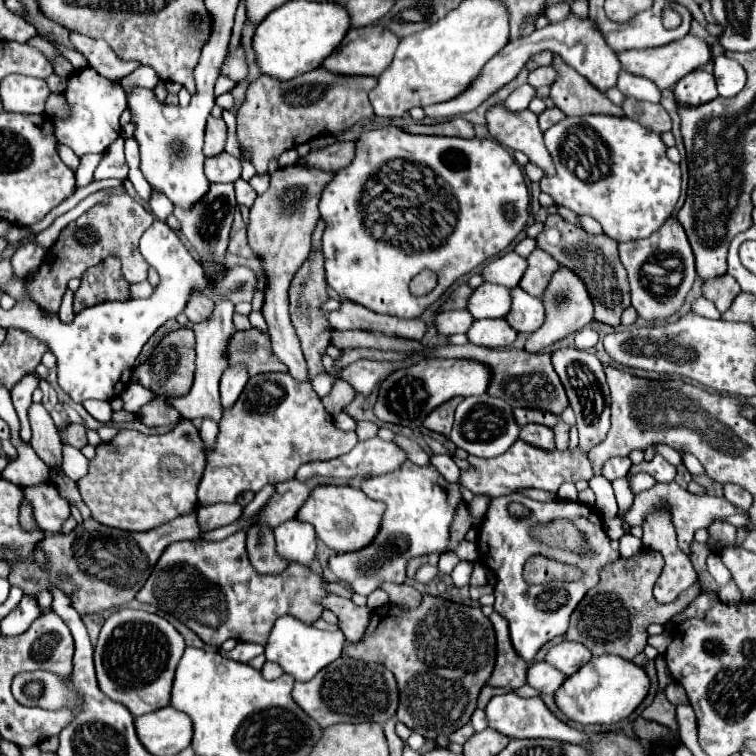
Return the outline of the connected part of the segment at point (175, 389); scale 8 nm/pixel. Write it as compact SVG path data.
M181 327L169 335L155 347L153 355L135 367L135 375L139 383L159 395L187 395L193 385L193 371L195 371L195 335L191 327Z

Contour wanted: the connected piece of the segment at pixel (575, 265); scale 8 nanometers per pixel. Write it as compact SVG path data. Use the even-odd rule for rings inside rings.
M549 215L545 221L545 231L537 235L537 247L547 251L555 257L555 261L563 267L569 267L575 271L585 283L591 293L593 305L595 305L595 319L601 323L607 323L611 327L619 327L619 319L625 307L629 307L629 281L627 271L623 269L619 255L617 255L617 243L609 239L607 235L589 235L573 225L569 225L559 215ZM551 229L555 229L555 235L549 237Z

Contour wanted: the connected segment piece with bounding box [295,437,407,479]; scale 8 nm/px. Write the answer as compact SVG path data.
M379 437L359 441L351 453L345 453L337 459L305 463L295 473L295 479L313 479L313 477L333 477L347 479L355 475L381 475L395 471L405 463L407 453L397 447L397 443L387 443Z

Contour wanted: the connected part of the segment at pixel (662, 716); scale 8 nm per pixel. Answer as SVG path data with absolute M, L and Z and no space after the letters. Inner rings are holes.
M659 691L653 699L653 703L641 713L645 719L653 719L665 727L669 727L677 735L677 723L675 723L675 705L665 697L663 691Z

